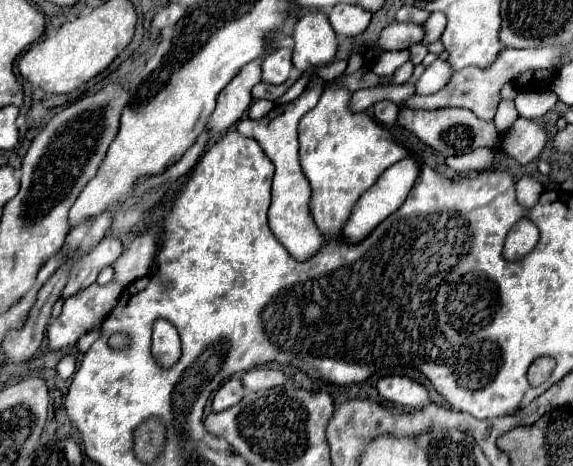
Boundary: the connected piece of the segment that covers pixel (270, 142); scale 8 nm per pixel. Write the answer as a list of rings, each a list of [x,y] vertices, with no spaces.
[[[310,79],[306,85],[304,93],[290,101],[290,103],[280,103],[276,105],[266,117],[262,119],[242,119],[236,125],[236,131],[242,135],[248,135],[260,143],[264,153],[270,157],[270,161],[276,167],[274,173],[274,183],[272,183],[272,203],[268,209],[268,223],[272,233],[278,237],[278,241],[286,247],[286,251],[296,259],[296,261],[306,261],[314,257],[326,243],[328,237],[316,229],[310,213],[308,213],[308,199],[310,199],[310,185],[308,179],[304,177],[300,163],[298,163],[298,121],[302,115],[306,115],[310,109],[316,107],[318,99],[322,95],[322,79]]]

